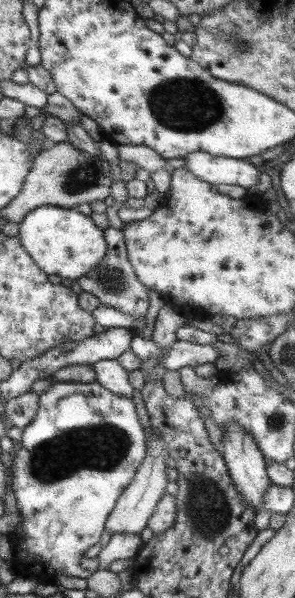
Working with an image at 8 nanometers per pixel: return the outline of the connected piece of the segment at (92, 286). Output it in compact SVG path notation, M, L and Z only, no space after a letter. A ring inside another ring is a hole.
M105 227L102 230L105 240L105 256L99 260L99 264L95 268L91 268L87 274L79 276L76 280L81 291L85 291L99 300L101 305L123 311L127 315L131 315L135 319L135 326L131 326L131 334L135 335L135 330L144 327L145 324L145 311L149 303L146 286L143 286L137 276L133 272L132 266L129 264L127 258L127 249L124 244L124 237L120 230L113 229L112 227Z

